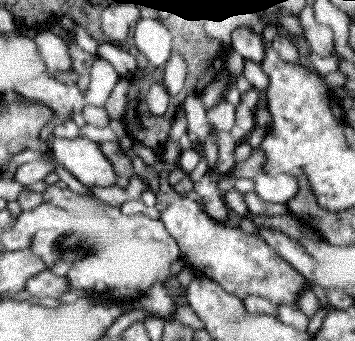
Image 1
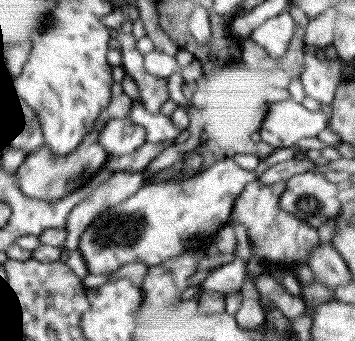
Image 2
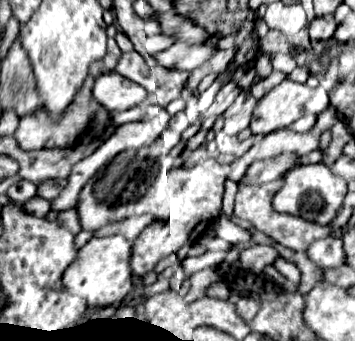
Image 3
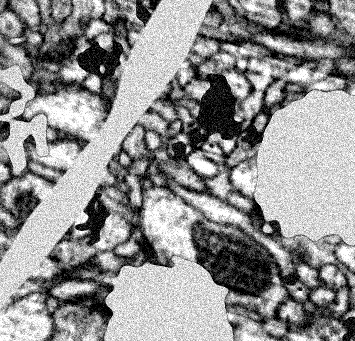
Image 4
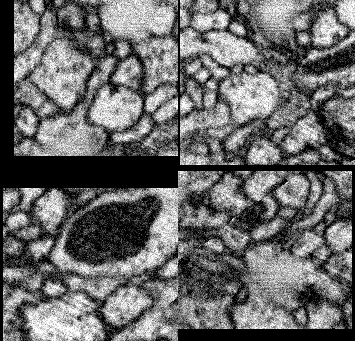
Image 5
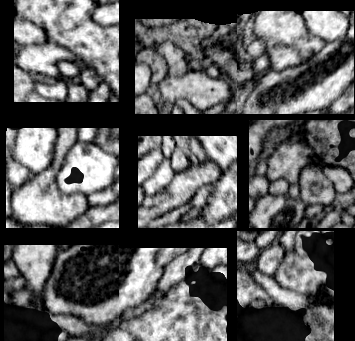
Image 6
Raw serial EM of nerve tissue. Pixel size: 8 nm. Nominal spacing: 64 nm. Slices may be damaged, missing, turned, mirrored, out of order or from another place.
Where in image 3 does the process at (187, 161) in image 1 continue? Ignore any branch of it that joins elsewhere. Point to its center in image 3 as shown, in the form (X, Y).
(178, 122)

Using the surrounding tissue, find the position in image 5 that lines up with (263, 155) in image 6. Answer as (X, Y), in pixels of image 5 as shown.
(280, 130)

